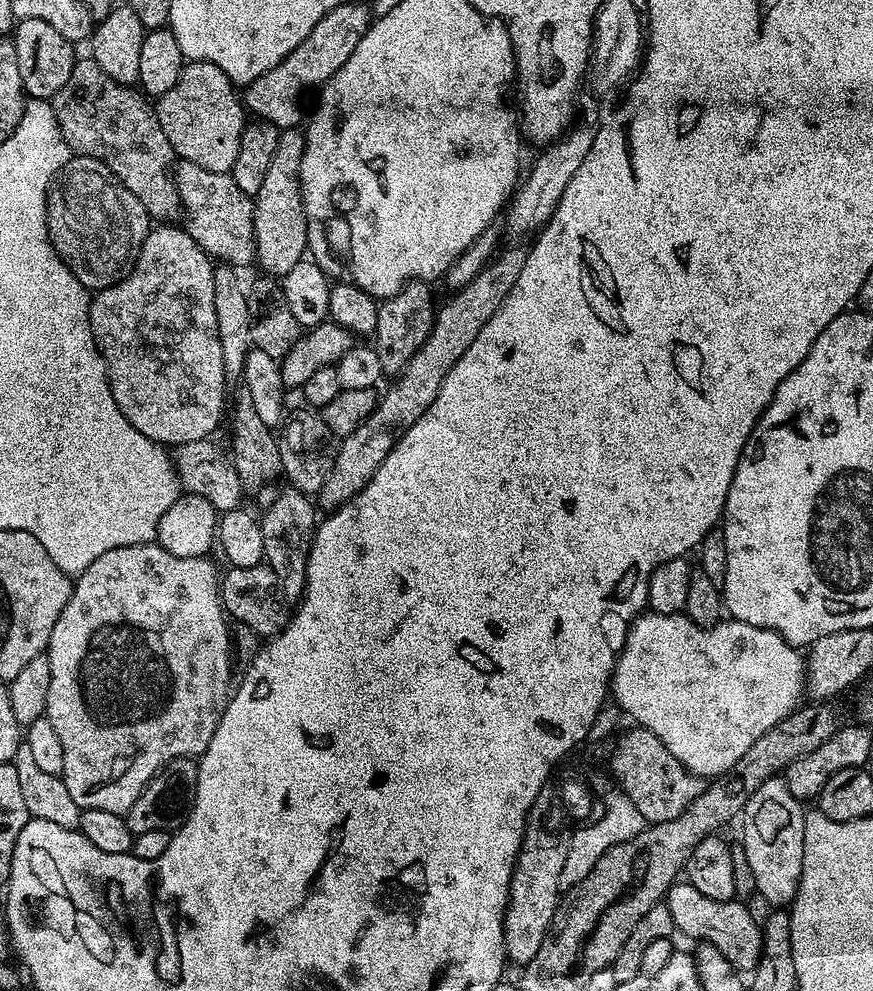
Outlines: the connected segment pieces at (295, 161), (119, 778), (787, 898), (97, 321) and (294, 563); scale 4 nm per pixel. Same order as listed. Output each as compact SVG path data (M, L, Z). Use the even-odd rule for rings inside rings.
M299 127L286 128L278 138L274 159L266 170L266 178L254 197L255 263L259 271L273 278L295 272L308 252L308 219L300 193L300 167L304 153L304 134Z
M156 542L118 546L114 550L106 550L106 554L98 558L98 562L90 562L88 569L75 577L72 596L66 602L62 614L58 614L58 622L54 622L54 630L50 634L50 642L46 649L50 662L50 694L46 694L46 719L50 722L50 726L54 726L54 730L58 730L64 759L62 779L66 790L70 790L70 798L74 798L74 802L81 810L98 809L127 815L130 806L138 802L142 790L150 782L150 778L154 778L158 769L166 766L171 760L183 756L195 757L204 752L206 746L210 746L210 738L214 738L214 730L218 730L218 722L230 699L234 664L230 659L230 624L226 619L224 605L220 602L221 577L218 572L216 576L216 568L209 560L203 556L180 558L163 551ZM127 712L136 712L132 720L136 723L137 732L132 737L128 737L123 722L112 717L124 716Z
M781 777L768 779L747 800L742 813L746 859L754 872L759 898L768 906L788 906L798 890L802 878L802 834L805 805L790 794Z
M156 226L148 233L142 242L136 265L114 286L101 288L91 297L88 313L90 314L90 330L94 334L94 342L102 354L104 363L108 365L108 381L114 394L114 402L118 402L118 410L126 414L126 422L134 426L146 438L155 444L165 446L179 446L186 442L207 440L212 431L220 424L220 418L226 414L226 400L224 404L224 383L226 377L222 366L222 342L218 342L218 318L214 318L214 264L207 252L204 252L194 242L194 238L180 226Z
M283 485L271 500L264 514L259 517L262 530L263 552L265 563L274 570L279 578L283 598L290 606L297 605L302 599L306 582L306 566L312 537L318 523L317 509L311 504L309 495L300 492L292 485Z

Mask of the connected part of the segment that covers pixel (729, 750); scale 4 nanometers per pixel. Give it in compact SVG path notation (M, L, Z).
M648 610L632 621L624 648L616 660L616 669L612 671L610 692L614 700L616 696L621 710L632 719L632 722L641 728L650 730L650 734L654 734L658 738L658 742L662 742L662 746L666 746L666 750L670 750L670 754L674 754L674 758L678 758L678 762L687 772L693 772L695 776L701 778L717 778L731 770L762 734L765 734L771 727L777 726L778 722L782 722L784 718L801 707L800 699L805 699L806 696L806 660L802 652L800 656L800 652L801 649L797 645L787 644L777 632L750 626L741 620L724 618L719 624L713 624L710 628L699 628L687 614L667 616L662 612Z

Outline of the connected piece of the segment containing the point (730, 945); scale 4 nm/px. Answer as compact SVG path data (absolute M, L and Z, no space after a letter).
M677 882L668 889L666 903L670 910L672 927L677 933L689 936L695 942L713 944L740 974L755 972L762 954L762 924L752 917L748 904L739 899L715 900L698 894L687 882Z

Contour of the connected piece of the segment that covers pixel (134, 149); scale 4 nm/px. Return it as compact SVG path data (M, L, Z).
M80 58L77 59L74 70L70 70L70 79L67 80L66 86L58 90L50 103L58 118L58 126L62 130L64 140L75 155L89 156L105 164L119 178L121 189L134 194L134 198L138 198L138 202L147 210L153 221L176 222L181 219L182 205L176 189L174 153L170 138L166 138L166 133L156 117L156 109L143 91L114 82L114 78L110 78L110 74L106 74L106 70L102 70L96 60Z

